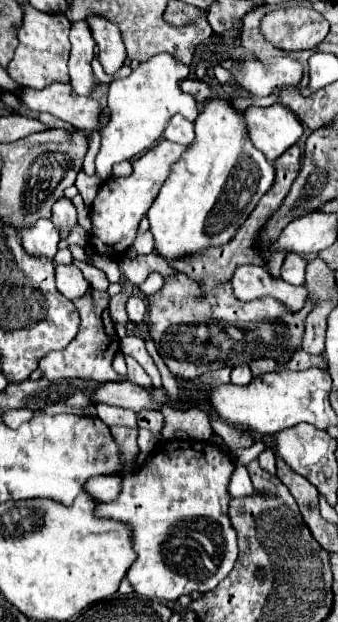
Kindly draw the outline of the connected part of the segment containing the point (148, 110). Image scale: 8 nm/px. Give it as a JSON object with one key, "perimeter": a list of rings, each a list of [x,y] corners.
{"perimeter":[[[155,55],[155,59],[141,63],[129,77],[111,81],[107,101],[107,107],[111,109],[111,123],[101,133],[101,149],[95,159],[95,177],[109,179],[115,163],[151,149],[175,113],[181,113],[187,119],[193,119],[193,115],[197,117],[201,113],[199,103],[179,89],[179,83],[187,75],[189,67],[179,65],[175,59],[171,59],[171,55]]]}

